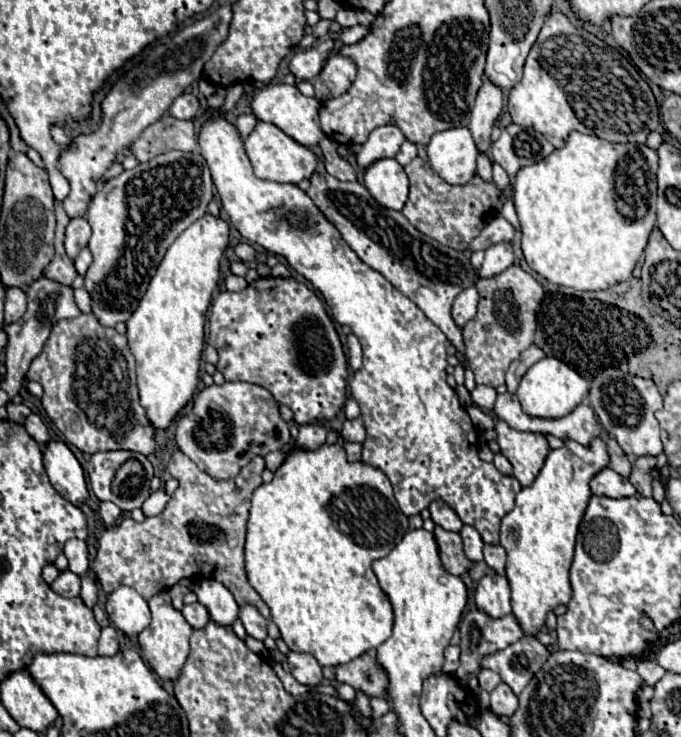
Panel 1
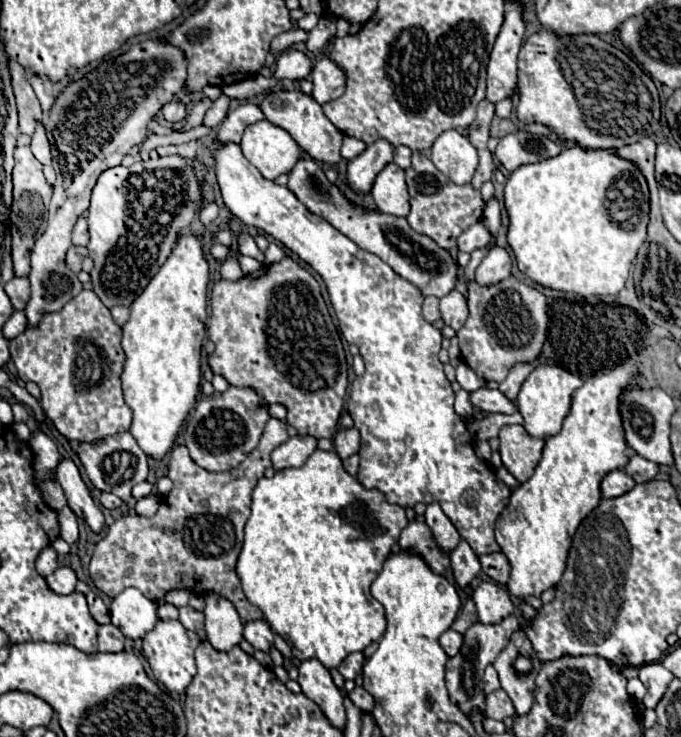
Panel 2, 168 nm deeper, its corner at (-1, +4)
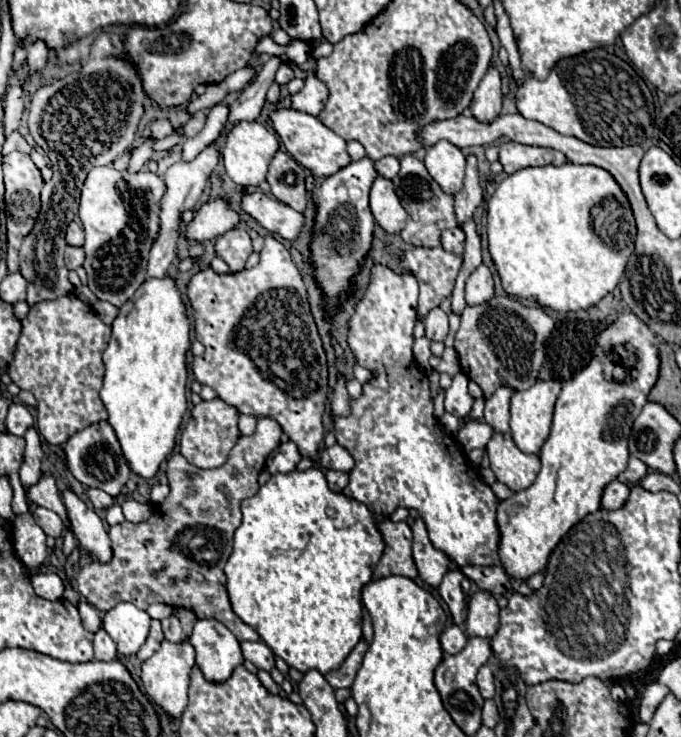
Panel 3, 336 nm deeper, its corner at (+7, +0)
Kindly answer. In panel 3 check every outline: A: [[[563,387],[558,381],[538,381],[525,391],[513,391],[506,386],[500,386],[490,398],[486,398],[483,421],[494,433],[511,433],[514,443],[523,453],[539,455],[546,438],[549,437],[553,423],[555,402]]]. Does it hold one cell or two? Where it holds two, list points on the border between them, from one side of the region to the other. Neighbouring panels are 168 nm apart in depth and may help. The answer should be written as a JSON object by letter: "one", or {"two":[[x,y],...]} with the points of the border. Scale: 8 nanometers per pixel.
{"A":{"two":[[514,392],[509,399],[508,426],[510,432]]}}

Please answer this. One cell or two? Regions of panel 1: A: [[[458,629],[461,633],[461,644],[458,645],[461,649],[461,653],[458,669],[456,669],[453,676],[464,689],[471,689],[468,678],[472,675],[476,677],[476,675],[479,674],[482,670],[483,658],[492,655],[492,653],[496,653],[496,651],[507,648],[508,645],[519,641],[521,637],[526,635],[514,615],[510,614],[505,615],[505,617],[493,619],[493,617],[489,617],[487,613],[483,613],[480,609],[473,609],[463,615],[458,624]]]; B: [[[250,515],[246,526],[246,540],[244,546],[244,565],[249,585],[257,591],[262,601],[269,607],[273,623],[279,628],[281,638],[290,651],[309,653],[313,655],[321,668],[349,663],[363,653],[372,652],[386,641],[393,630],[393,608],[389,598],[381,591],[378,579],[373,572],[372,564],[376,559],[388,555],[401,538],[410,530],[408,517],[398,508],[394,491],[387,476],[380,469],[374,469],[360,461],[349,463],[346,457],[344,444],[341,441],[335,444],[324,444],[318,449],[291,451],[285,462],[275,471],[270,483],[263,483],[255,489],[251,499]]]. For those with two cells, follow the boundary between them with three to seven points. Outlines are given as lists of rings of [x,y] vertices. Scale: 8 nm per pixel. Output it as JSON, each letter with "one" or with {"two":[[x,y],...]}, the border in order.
{"A":"one","B":"one"}

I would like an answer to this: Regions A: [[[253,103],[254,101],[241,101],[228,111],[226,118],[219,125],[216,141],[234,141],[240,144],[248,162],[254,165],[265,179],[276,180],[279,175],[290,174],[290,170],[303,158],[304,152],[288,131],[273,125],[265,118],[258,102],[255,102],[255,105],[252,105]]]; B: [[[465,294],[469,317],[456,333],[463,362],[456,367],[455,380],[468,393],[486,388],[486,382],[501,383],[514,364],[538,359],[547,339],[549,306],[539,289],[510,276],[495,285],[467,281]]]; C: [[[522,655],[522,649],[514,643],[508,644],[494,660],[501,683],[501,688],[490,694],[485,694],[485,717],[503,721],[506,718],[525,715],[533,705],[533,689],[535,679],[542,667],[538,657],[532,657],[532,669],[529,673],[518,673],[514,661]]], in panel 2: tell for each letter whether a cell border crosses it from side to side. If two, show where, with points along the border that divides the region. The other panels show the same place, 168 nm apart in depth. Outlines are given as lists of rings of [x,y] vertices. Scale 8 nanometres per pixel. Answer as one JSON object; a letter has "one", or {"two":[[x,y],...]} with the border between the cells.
{"A":{"two":[[264,118],[253,122],[243,131],[240,143]]},"B":{"two":[[463,362],[475,372],[486,381]]},"C":{"two":[[501,687],[509,697],[517,715]]}}

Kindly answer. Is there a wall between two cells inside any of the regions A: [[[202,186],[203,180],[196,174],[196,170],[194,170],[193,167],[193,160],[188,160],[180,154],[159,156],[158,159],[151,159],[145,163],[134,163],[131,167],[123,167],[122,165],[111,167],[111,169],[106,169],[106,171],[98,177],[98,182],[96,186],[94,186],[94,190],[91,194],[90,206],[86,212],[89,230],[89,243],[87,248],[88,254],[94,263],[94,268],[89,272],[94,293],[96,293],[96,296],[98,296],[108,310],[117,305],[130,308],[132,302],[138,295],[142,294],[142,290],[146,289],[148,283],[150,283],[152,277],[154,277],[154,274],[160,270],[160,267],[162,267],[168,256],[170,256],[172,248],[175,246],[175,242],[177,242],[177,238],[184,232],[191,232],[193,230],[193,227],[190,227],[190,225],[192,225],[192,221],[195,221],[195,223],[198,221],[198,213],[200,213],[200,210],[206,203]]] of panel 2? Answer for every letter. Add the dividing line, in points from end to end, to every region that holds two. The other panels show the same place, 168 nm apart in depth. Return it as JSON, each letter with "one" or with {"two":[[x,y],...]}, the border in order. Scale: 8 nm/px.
{"A":"one"}

